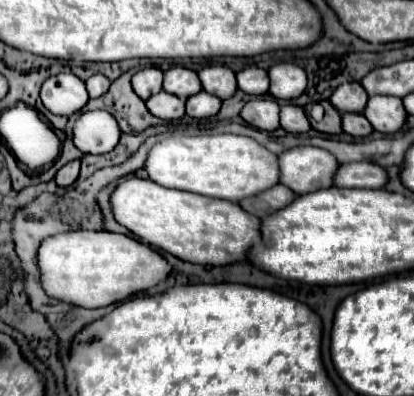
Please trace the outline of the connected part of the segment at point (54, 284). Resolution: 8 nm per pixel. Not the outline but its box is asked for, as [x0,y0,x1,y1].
[38,231,172,309]

